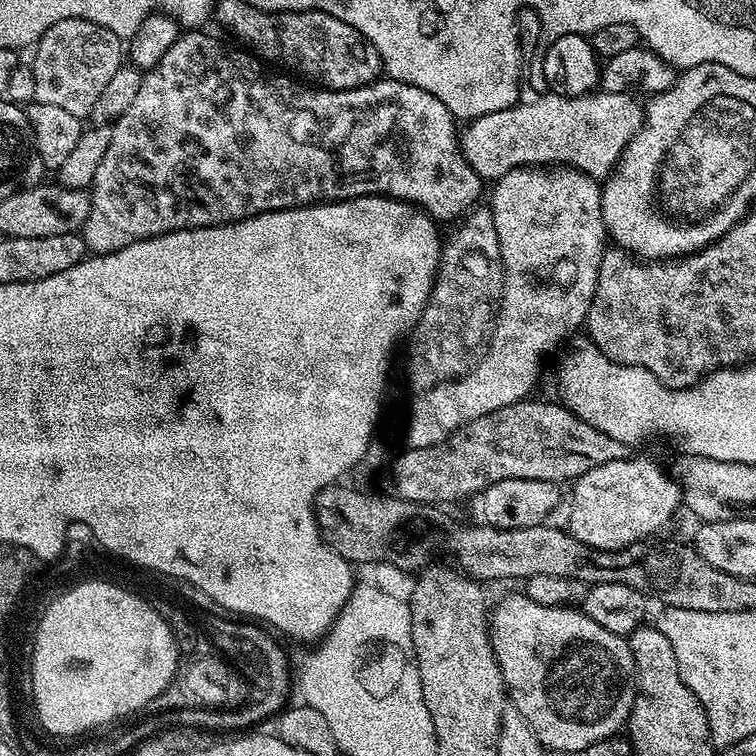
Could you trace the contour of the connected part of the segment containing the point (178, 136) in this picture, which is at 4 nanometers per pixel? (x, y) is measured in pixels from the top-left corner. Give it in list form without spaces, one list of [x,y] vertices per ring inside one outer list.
[[[188,30],[176,39],[170,50],[166,50],[158,66],[144,72],[144,81],[142,86],[138,86],[138,95],[130,105],[130,110],[126,110],[126,114],[122,114],[111,125],[110,146],[102,157],[90,185],[90,214],[84,223],[82,235],[92,256],[114,254],[118,250],[126,250],[126,246],[134,246],[143,240],[153,240],[156,236],[165,236],[168,232],[181,232],[187,228],[217,228],[220,224],[236,224],[239,220],[263,212],[302,208],[317,202],[353,200],[359,196],[391,196],[393,200],[405,200],[407,204],[423,208],[437,222],[459,221],[477,207],[476,199],[479,198],[482,187],[480,175],[473,170],[470,162],[466,162],[460,149],[457,117],[453,116],[450,110],[446,110],[446,106],[438,102],[434,94],[426,94],[426,90],[418,86],[391,78],[380,78],[361,88],[341,92],[325,90],[319,86],[305,86],[291,75],[275,76],[274,73],[267,72],[272,70],[265,67],[257,57],[231,43],[228,44],[207,36],[204,30]]]

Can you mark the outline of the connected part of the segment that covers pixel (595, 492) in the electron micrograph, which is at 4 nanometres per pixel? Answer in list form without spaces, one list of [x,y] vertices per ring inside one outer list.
[[[629,455],[626,460],[606,462],[586,474],[576,477],[572,488],[572,513],[568,516],[567,527],[586,546],[598,550],[618,550],[639,540],[648,540],[651,532],[656,532],[682,504],[680,485],[668,476],[648,456]]]

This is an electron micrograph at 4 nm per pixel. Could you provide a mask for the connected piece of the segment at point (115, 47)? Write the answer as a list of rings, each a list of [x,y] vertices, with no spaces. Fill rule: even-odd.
[[[66,18],[62,22],[54,22],[54,26],[50,26],[50,30],[46,30],[46,34],[42,34],[42,38],[36,41],[36,57],[30,61],[34,74],[35,103],[58,106],[61,110],[67,110],[69,114],[81,118],[91,117],[94,102],[98,102],[98,94],[102,94],[102,89],[109,84],[110,78],[114,78],[114,74],[122,67],[120,44],[121,37],[116,36],[106,26],[98,26],[89,20]]]

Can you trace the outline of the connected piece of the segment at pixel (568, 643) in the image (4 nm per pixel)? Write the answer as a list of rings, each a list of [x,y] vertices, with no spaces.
[[[523,591],[512,592],[509,596],[502,597],[497,604],[495,601],[490,612],[490,635],[492,637],[492,649],[496,655],[498,666],[502,670],[504,687],[510,697],[511,707],[521,712],[523,718],[533,728],[534,734],[537,735],[545,749],[570,750],[572,753],[578,754],[586,746],[590,746],[607,736],[615,736],[625,727],[628,716],[632,713],[632,703],[636,697],[636,663],[630,654],[630,646],[625,637],[598,626],[598,622],[594,622],[594,618],[590,618],[579,607],[542,606],[538,602],[531,600]]]

